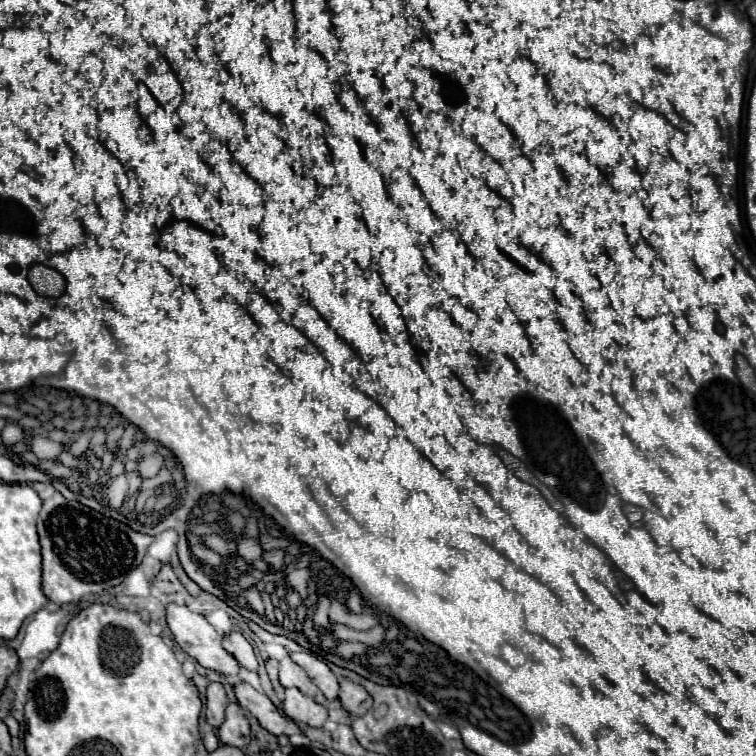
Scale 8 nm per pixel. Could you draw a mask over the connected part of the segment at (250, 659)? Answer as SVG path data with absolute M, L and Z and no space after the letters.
M230 632L222 638L222 646L234 654L234 658L240 662L240 666L248 668L248 670L258 670L258 662L256 662L256 654L252 644L238 632Z

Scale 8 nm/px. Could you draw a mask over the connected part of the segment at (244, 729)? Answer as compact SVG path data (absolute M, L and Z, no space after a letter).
M230 702L226 708L226 720L218 728L218 738L222 744L246 748L250 742L250 722L242 712L238 702Z

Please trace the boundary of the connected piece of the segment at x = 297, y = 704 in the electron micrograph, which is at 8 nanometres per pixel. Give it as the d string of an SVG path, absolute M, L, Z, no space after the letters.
M288 688L284 698L284 712L294 722L304 722L308 726L322 726L328 718L328 708L314 702L314 698L302 694L298 688Z

